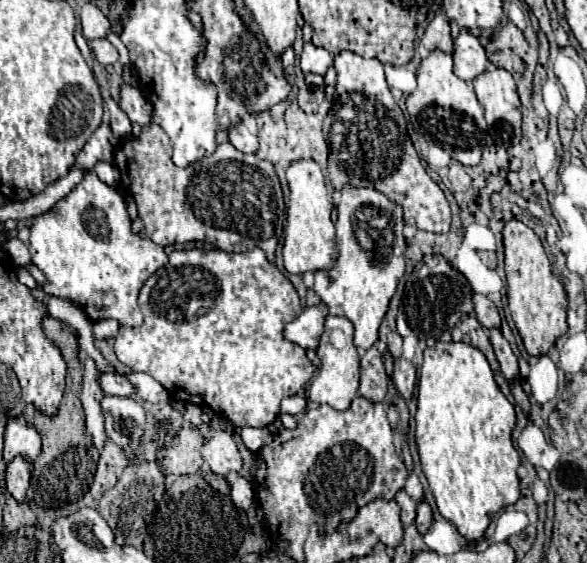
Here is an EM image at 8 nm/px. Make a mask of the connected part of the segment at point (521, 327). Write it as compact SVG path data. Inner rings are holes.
M512 219L506 223L504 231L504 263L506 263L506 285L508 285L508 307L512 321L522 337L528 355L546 355L554 341L566 333L566 293L556 275L550 271L548 255L538 239L538 235L524 223Z

